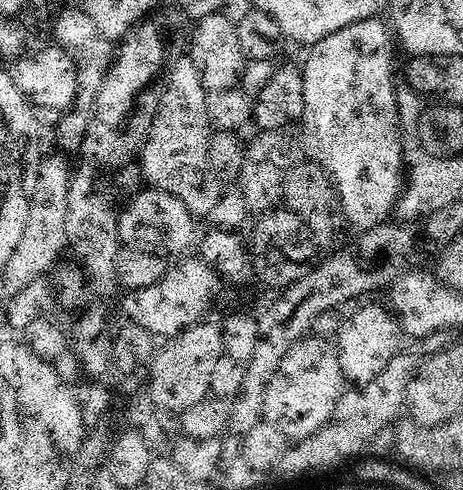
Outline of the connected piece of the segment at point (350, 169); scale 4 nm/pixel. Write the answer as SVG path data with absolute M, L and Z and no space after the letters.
M373 17L354 21L326 37L322 37L317 43L311 44L308 56L302 62L302 97L304 98L304 112L298 124L299 134L302 136L304 150L327 172L335 188L339 210L343 212L345 220L352 223L356 229L365 227L377 227L378 224L385 222L393 214L397 198L402 191L402 160L399 145L399 121L398 109L395 107L395 85L397 80L392 77L392 43L394 47L394 35L387 22L383 23L383 18Z

